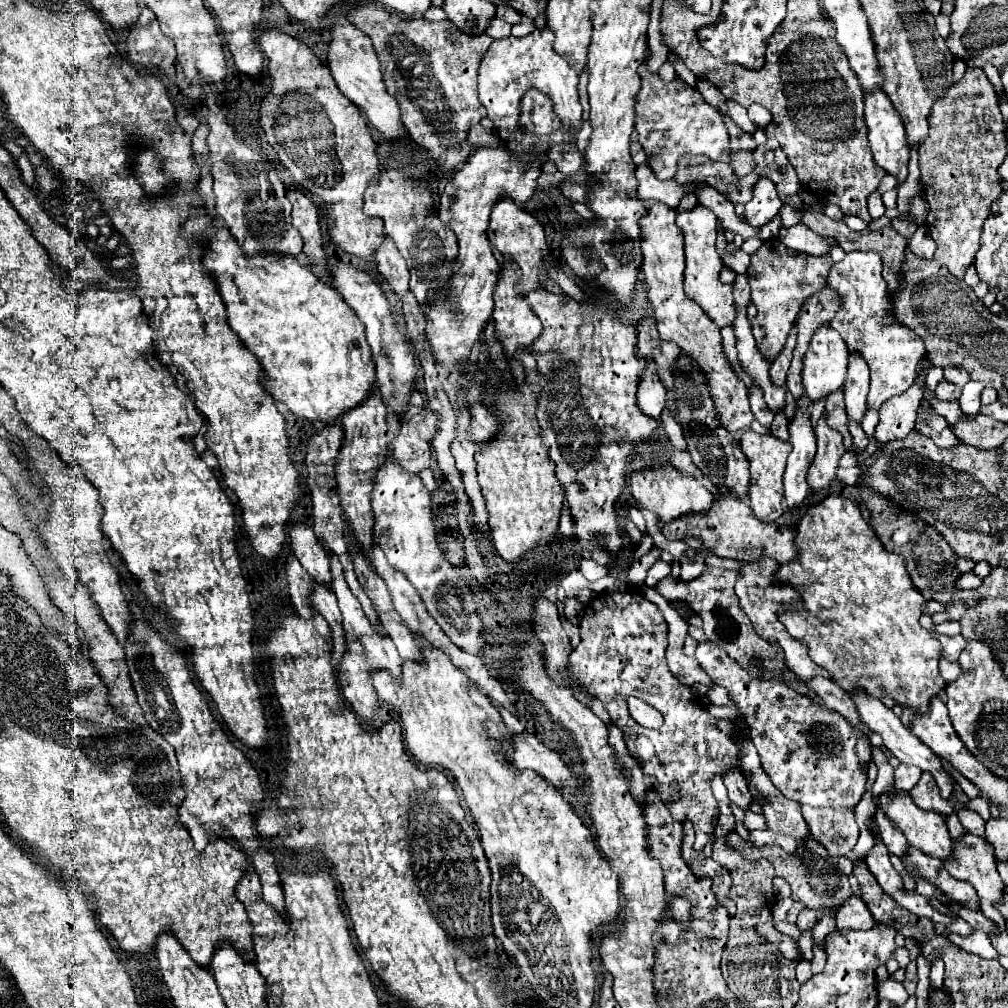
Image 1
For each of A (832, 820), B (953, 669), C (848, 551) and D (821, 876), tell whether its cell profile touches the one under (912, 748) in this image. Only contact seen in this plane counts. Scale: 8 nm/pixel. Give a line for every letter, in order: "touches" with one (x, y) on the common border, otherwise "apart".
A: apart
B: apart
C: touches (867, 694)
D: apart

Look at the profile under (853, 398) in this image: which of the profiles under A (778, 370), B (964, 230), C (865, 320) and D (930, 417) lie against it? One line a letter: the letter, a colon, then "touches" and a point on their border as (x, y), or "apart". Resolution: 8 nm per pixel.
A: apart
B: apart
C: touches (869, 374)
D: apart

